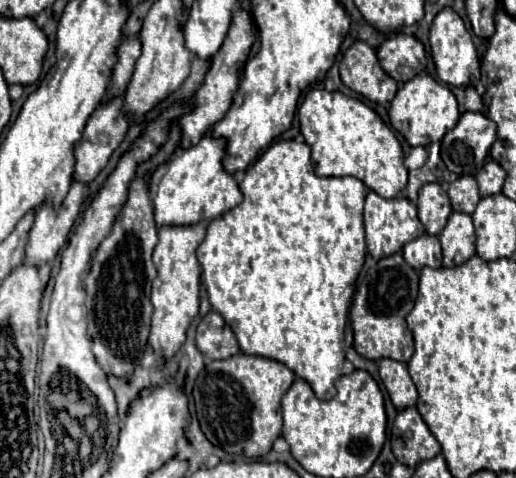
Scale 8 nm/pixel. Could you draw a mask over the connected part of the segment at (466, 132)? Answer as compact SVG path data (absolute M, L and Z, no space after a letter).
M467 111L455 129L441 139L441 159L457 175L475 175L483 167L495 139L495 123L483 113Z

